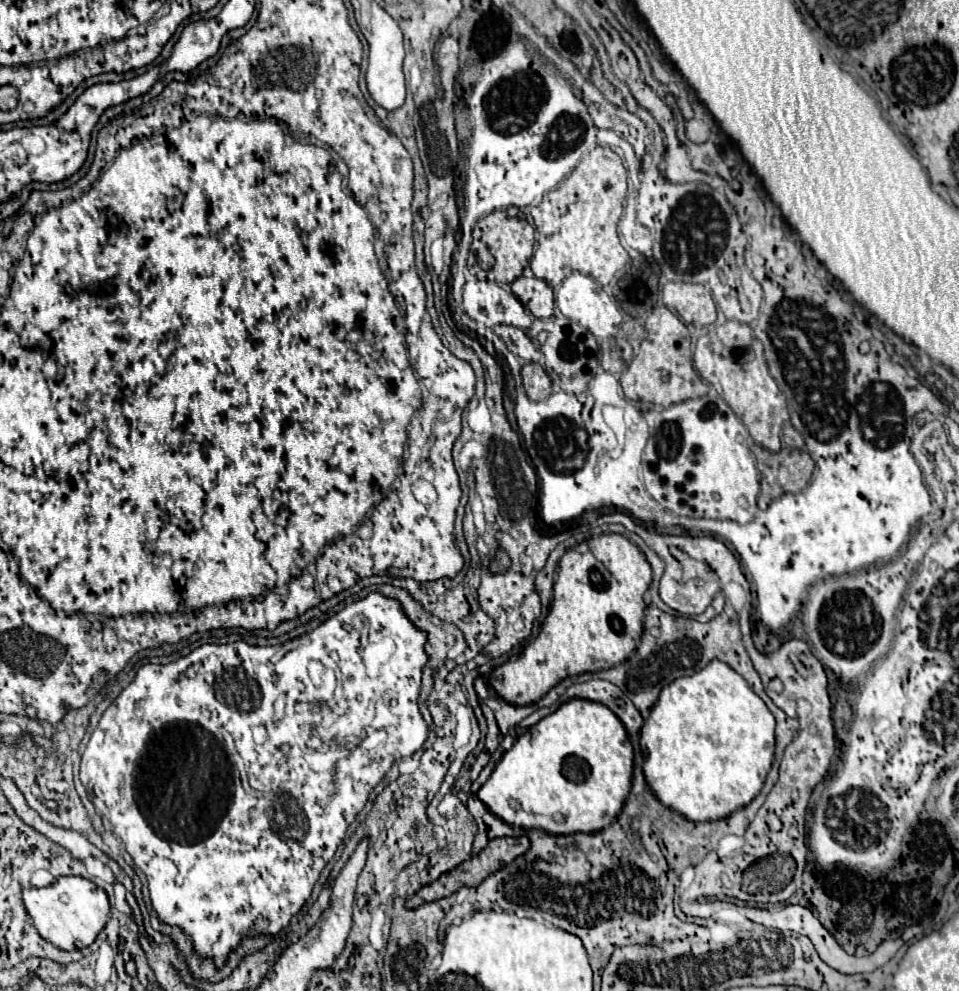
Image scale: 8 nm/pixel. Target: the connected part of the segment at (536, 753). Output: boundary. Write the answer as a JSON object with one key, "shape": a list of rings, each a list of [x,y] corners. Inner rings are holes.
{"shape":[[[571,698],[557,708],[557,712],[545,716],[517,738],[513,748],[505,752],[495,766],[489,780],[479,790],[479,800],[491,808],[509,826],[541,828],[549,834],[577,834],[597,832],[611,824],[619,814],[625,796],[631,790],[633,774],[633,746],[627,740],[627,732],[621,720],[603,704]]]}

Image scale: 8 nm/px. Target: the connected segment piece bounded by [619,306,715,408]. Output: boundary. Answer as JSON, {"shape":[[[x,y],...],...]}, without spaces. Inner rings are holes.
{"shape":[[[657,306],[647,322],[647,338],[641,342],[639,354],[627,368],[627,372],[621,374],[619,382],[629,400],[637,402],[651,402],[657,406],[671,406],[683,400],[705,396],[707,392],[715,390],[707,380],[701,380],[691,364],[691,338],[687,326],[677,318],[675,312],[671,312],[665,306]]]}

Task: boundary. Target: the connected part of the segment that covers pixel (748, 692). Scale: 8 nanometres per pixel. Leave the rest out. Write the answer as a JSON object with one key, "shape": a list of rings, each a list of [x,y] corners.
{"shape":[[[711,660],[703,670],[677,678],[661,690],[657,704],[641,728],[641,742],[647,750],[643,764],[645,780],[667,808],[693,822],[721,820],[733,810],[747,806],[759,794],[773,762],[775,718],[743,676],[731,666]]]}

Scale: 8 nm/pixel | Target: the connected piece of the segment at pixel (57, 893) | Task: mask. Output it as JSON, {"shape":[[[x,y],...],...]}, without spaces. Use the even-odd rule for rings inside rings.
{"shape":[[[81,876],[57,878],[57,882],[47,888],[25,888],[23,902],[39,934],[61,950],[75,950],[75,946],[81,950],[91,946],[111,914],[107,892]]]}

